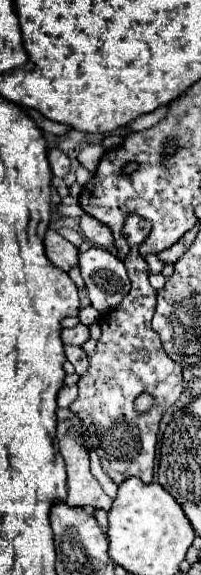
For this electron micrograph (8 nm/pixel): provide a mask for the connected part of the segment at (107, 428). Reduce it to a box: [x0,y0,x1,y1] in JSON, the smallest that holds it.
[70,249,184,485]

